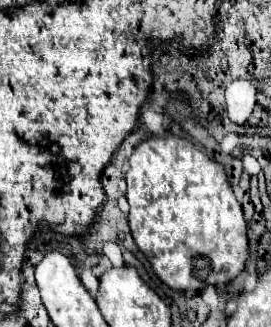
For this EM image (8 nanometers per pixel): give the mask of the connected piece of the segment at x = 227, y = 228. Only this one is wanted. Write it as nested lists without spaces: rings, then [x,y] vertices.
[[[170,131],[152,135],[136,145],[128,161],[130,169],[126,173],[126,197],[130,203],[128,221],[132,237],[138,249],[150,261],[158,279],[178,291],[200,291],[204,285],[216,287],[232,281],[244,269],[248,257],[248,237],[242,205],[232,193],[224,167],[198,149],[192,141],[176,137]]]

